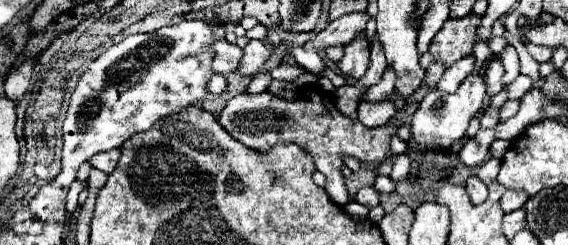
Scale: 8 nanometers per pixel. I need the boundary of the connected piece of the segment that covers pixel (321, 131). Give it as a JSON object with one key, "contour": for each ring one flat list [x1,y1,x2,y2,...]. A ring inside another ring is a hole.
{"contour":[[319,85,299,91,301,95,295,101,285,101,271,93,235,95,225,109,219,113,219,123,225,131,231,133,237,141,245,143,255,151,269,151,275,143,297,143,307,149,315,161,317,171,321,171,327,179,325,191,337,205,347,205,347,189,343,183,341,167,343,155,351,155,359,161,385,161,391,157,389,141,395,135,393,125,383,125,377,129,367,129,359,121,351,121,341,115,333,103,333,97,325,93]]}

